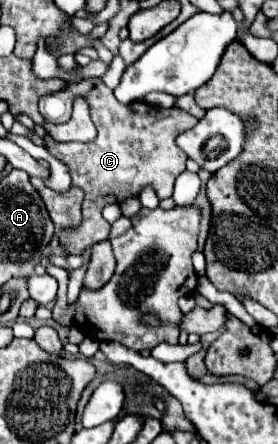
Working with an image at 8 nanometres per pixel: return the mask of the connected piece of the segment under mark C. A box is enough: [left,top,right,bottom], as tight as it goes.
[38,78,198,254]

